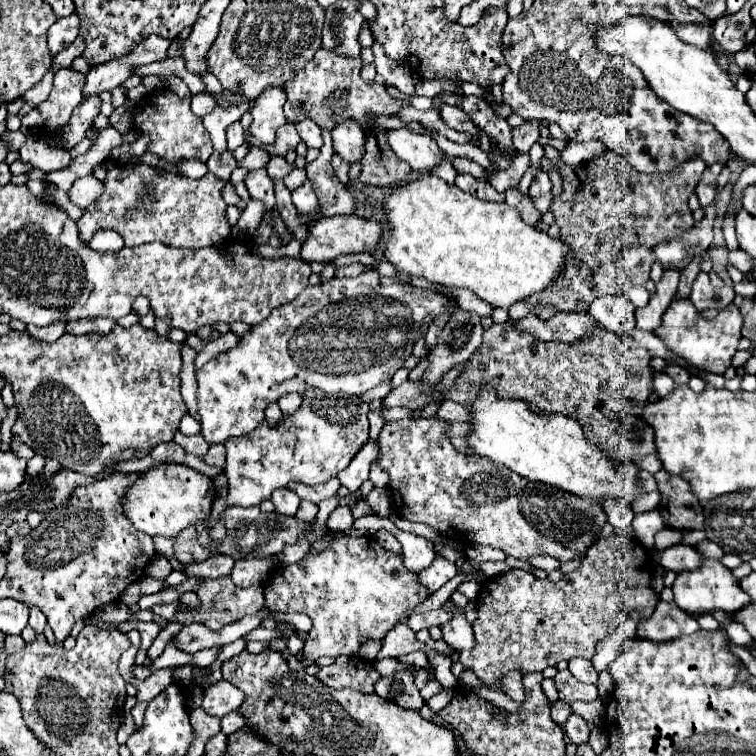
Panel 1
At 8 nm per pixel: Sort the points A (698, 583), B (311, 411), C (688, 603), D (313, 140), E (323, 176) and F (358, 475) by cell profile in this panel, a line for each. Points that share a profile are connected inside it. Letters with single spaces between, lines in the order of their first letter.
A C
B
D
E
F

